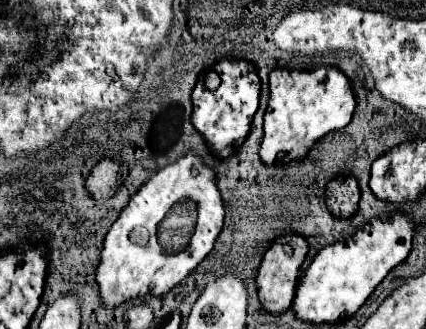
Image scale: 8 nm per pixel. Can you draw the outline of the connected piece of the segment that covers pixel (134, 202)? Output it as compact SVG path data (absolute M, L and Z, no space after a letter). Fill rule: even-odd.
M185 155L165 169L157 171L127 203L119 219L111 225L103 241L101 261L95 271L99 285L99 299L105 309L115 309L131 299L145 297L147 293L159 297L179 285L213 249L213 243L223 227L223 201L215 187L215 175L197 155ZM163 223L163 245L159 243L159 225Z

